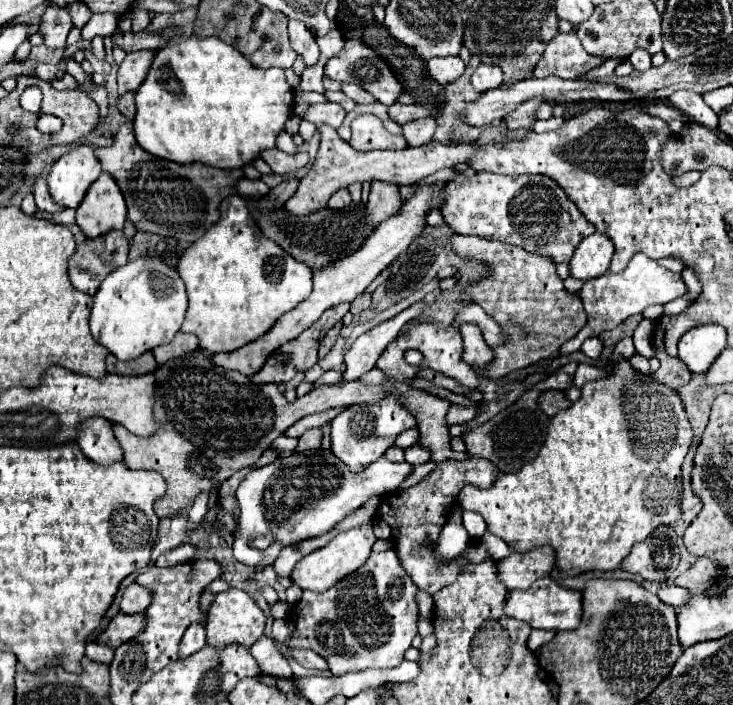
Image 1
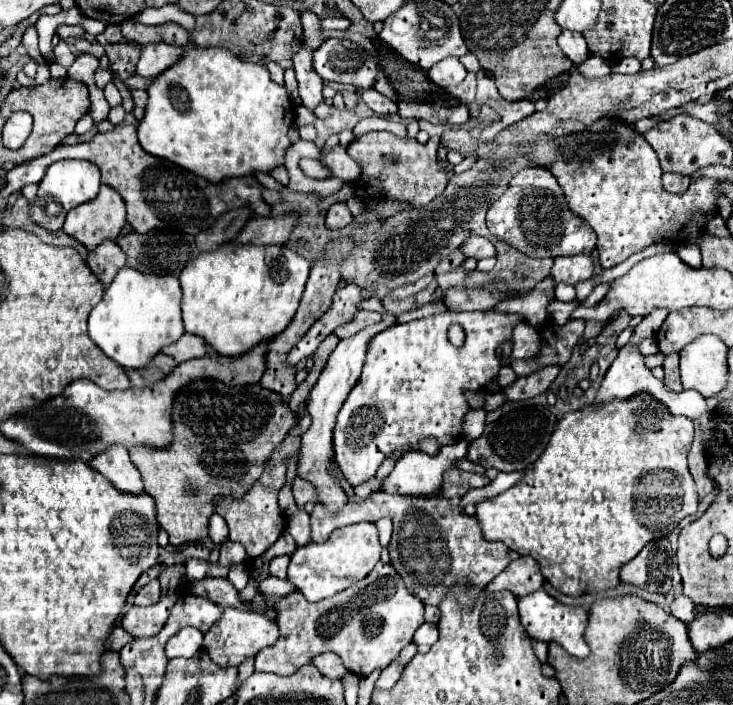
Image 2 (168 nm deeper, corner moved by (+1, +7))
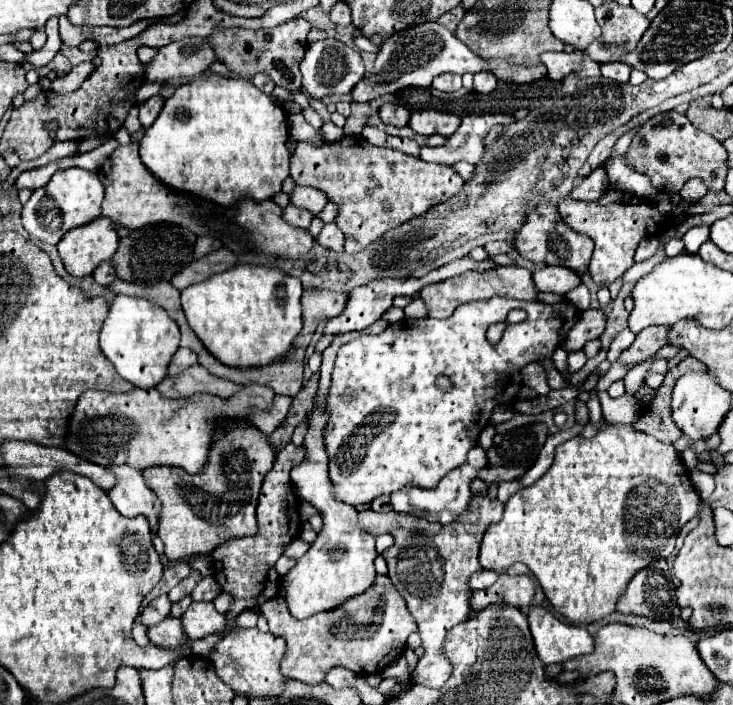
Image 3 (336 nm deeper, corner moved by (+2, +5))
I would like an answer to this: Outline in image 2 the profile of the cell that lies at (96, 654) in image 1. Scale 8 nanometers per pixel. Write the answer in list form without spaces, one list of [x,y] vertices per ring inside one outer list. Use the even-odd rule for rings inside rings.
[[[115,627],[115,629],[109,633],[109,637],[107,637],[107,647],[113,649],[113,651],[121,651],[123,645],[127,645],[131,639],[133,639],[133,637],[131,637],[129,633],[125,633],[121,627]]]

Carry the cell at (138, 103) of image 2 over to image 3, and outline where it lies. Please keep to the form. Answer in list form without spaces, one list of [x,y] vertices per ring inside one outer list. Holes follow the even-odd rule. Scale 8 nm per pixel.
[[[160,95],[150,97],[146,103],[140,105],[140,123],[144,129],[148,129],[156,121],[162,107],[164,107],[164,97],[160,97]]]

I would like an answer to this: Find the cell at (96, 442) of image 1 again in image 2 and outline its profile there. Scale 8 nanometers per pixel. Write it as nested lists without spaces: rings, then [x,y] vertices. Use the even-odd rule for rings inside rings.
[[[111,445],[103,453],[97,453],[89,461],[89,465],[107,479],[111,479],[113,485],[117,485],[117,489],[125,493],[143,493],[141,475],[131,463],[129,453],[123,445]]]

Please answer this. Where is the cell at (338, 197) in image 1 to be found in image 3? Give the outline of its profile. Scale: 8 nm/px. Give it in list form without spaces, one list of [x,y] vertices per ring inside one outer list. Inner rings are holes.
[[[326,223],[324,229],[320,231],[320,235],[316,237],[316,241],[322,247],[326,247],[330,251],[336,251],[336,253],[340,253],[344,249],[344,233],[334,223]]]

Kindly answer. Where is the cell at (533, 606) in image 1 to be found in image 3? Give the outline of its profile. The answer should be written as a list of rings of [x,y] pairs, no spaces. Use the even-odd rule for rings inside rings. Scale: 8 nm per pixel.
[[[534,607],[528,613],[528,623],[538,657],[544,665],[564,663],[594,651],[594,639],[584,627],[564,623],[544,607]]]

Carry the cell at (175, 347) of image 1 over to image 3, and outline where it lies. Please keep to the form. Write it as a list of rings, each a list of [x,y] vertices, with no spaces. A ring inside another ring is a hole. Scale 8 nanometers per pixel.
[[[180,347],[180,349],[176,351],[172,363],[170,363],[168,375],[170,375],[170,377],[176,377],[176,375],[180,375],[184,369],[188,369],[190,365],[196,365],[196,355],[194,355],[194,351]]]

